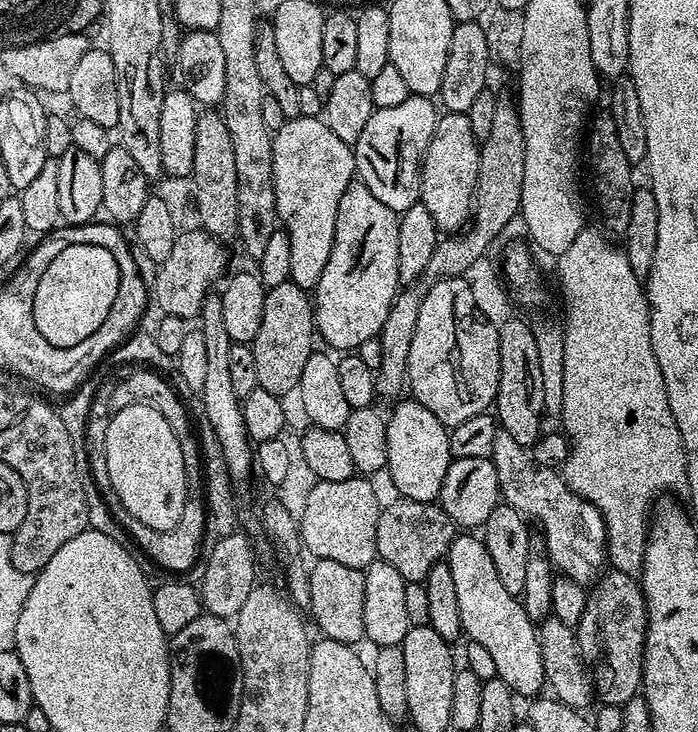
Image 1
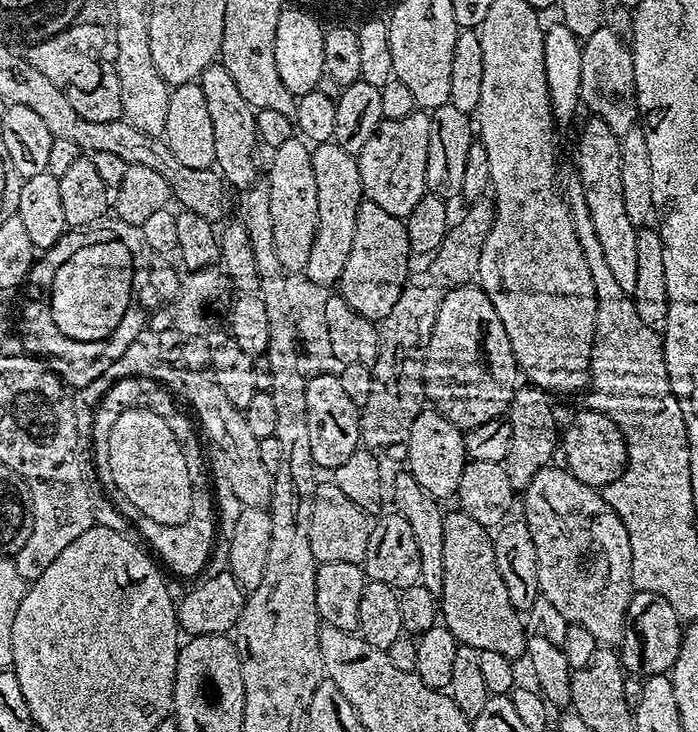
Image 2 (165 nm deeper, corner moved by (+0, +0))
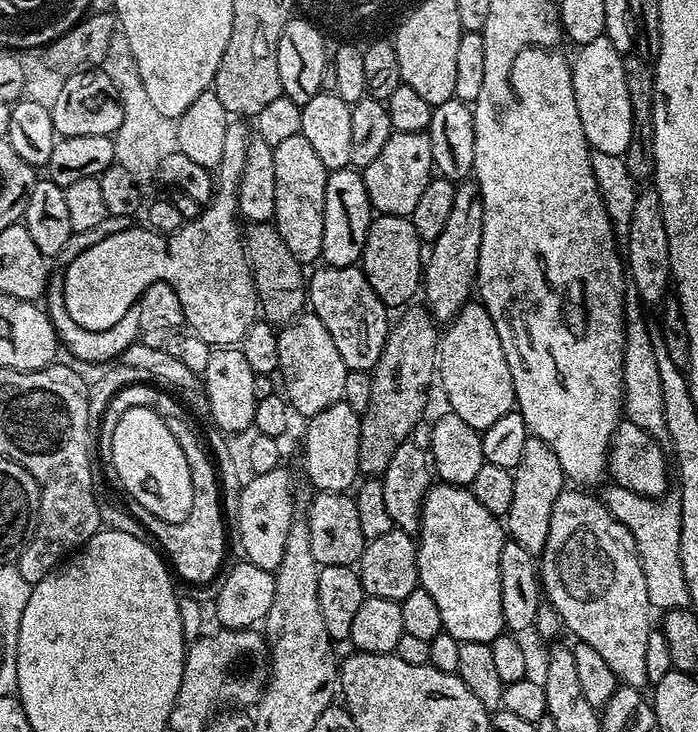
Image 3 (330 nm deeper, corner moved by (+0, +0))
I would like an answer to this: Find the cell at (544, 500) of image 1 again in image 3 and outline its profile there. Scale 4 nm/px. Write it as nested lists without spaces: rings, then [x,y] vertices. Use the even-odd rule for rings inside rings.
[[[566,488],[562,495],[559,496],[558,502],[554,504],[554,513],[552,513],[550,520],[550,534],[547,535],[546,546],[540,553],[540,563],[538,566],[540,570],[541,589],[543,595],[546,597],[547,603],[552,605],[552,608],[559,614],[563,627],[567,631],[569,629],[576,636],[574,638],[577,641],[588,646],[593,646],[594,650],[606,660],[606,664],[609,666],[611,672],[615,674],[616,678],[625,687],[643,689],[649,683],[647,678],[646,649],[648,636],[653,625],[651,622],[654,609],[649,602],[646,578],[642,572],[640,559],[637,558],[636,543],[634,542],[633,535],[630,534],[630,530],[610,514],[603,501],[599,497],[594,498],[586,492],[589,491],[580,488]]]

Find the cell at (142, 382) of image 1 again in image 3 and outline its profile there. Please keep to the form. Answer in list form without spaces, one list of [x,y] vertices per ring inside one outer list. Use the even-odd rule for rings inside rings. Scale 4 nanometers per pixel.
[[[137,382],[118,390],[118,394],[114,394],[114,398],[108,403],[103,416],[100,417],[98,448],[99,451],[101,448],[104,454],[111,453],[112,431],[118,418],[122,414],[126,414],[126,410],[153,408],[160,416],[167,418],[168,429],[176,435],[177,442],[184,446],[186,466],[190,466],[190,482],[194,482],[194,506],[190,506],[190,514],[186,518],[186,522],[178,522],[177,524],[162,522],[158,518],[154,518],[154,514],[150,514],[150,510],[145,508],[133,507],[131,514],[158,545],[159,551],[166,557],[171,571],[179,579],[181,576],[184,580],[193,580],[194,583],[200,584],[203,580],[214,579],[213,581],[215,581],[217,579],[216,571],[219,570],[220,563],[224,560],[226,517],[220,490],[220,477],[213,457],[211,455],[208,457],[208,452],[200,445],[195,430],[186,421],[176,417],[180,412],[180,404],[171,395],[175,396],[171,391],[152,382]]]

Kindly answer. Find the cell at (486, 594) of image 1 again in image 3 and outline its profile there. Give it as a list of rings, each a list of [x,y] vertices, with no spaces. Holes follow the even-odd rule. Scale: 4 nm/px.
[[[436,482],[429,487],[428,493],[424,495],[424,505],[420,511],[420,530],[416,540],[416,565],[420,575],[418,584],[419,587],[426,590],[426,594],[430,594],[430,598],[434,598],[438,610],[442,614],[444,631],[452,635],[455,640],[491,644],[494,638],[498,638],[505,631],[504,619],[502,618],[502,590],[500,589],[500,559],[505,539],[506,532],[501,521],[494,514],[490,514],[490,510],[486,510],[486,506],[482,506],[482,502],[478,502],[478,498],[474,498],[474,494],[467,487]]]

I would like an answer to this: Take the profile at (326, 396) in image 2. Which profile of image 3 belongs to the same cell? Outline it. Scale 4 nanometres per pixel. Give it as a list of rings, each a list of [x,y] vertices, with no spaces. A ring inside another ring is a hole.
[[[343,399],[326,407],[321,413],[314,414],[307,421],[308,429],[304,432],[304,468],[316,492],[348,492],[357,483],[356,476],[361,475],[358,466],[360,418],[361,413],[350,410]]]

